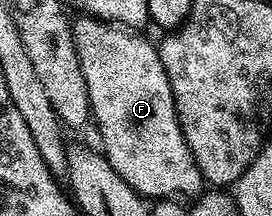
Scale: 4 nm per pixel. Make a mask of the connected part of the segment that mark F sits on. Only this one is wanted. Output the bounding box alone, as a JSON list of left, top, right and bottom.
[72,17,206,200]

